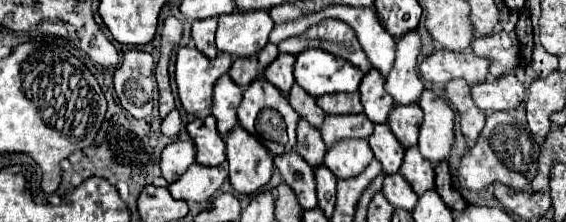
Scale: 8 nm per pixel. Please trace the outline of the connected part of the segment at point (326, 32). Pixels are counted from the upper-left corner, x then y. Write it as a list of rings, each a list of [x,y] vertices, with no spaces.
[[[325,19],[313,27],[309,27],[305,33],[297,37],[289,37],[279,43],[279,51],[283,53],[301,53],[311,47],[321,47],[333,55],[341,55],[349,61],[353,61],[355,67],[359,67],[363,73],[371,69],[371,63],[367,55],[363,53],[355,31],[337,19]]]

